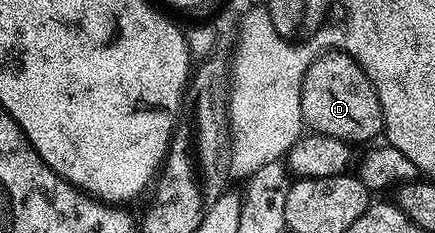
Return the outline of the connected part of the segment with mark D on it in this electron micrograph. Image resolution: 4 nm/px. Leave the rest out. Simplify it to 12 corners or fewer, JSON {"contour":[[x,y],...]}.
{"contour":[[342,48],[301,84],[308,131],[348,144],[384,133],[381,100]]}

